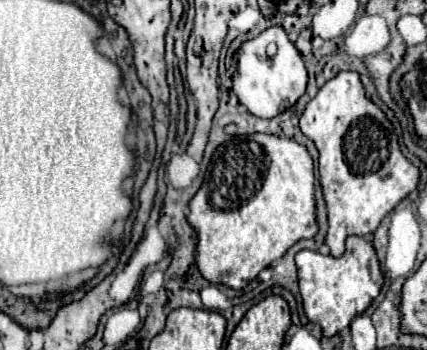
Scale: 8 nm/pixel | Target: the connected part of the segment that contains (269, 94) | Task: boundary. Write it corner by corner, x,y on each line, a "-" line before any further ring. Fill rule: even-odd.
270,27
270,29
262,31
258,37
246,41
238,49
238,67
236,67
232,81
234,81
232,89
238,97
238,101
252,115
256,115
260,119
272,119
296,105
296,101
306,91
308,77
306,77
306,67
304,67
302,55
290,43
286,31
282,27
-
272,41
278,45
278,53
276,53
276,57
270,59
266,55
266,45

